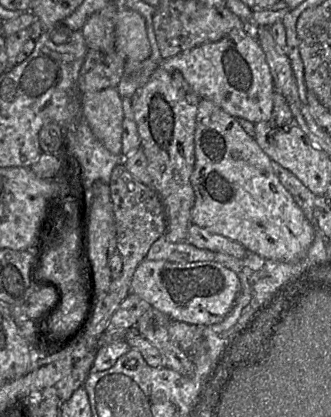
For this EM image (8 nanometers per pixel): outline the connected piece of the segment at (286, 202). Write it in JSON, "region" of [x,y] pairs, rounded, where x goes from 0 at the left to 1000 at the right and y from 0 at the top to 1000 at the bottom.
{"region":[[[610,237],[598,257],[598,271],[592,283],[592,309],[586,326],[589,345],[589,391],[586,403],[574,424],[574,436],[586,458],[586,487],[577,504],[577,535],[589,537],[625,554],[671,564],[713,583],[728,585],[746,604],[776,609],[792,619],[834,626],[834,628],[882,628],[909,619],[949,573],[949,554],[921,520],[912,504],[885,480],[882,470],[867,460],[867,456],[852,446],[843,429],[831,420],[822,403],[822,384],[813,374],[785,355],[782,345],[773,341],[770,331],[749,324],[725,293],[704,278],[683,271],[659,252],[644,247],[628,237]]]}

